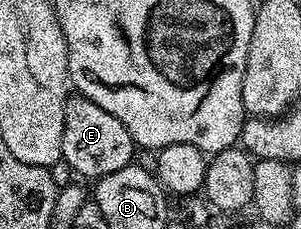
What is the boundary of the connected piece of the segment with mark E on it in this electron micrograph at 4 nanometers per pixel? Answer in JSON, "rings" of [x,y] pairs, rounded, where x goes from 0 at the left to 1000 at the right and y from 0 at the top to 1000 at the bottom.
{"rings":[[[233,419],[213,472],[213,568],[206,629],[209,712],[223,712],[259,760],[296,786],[322,786],[372,751],[399,751],[399,734],[435,721],[449,703],[452,642],[425,559],[372,507],[372,489],[346,489],[332,454],[306,454],[306,437],[269,419]]]}

